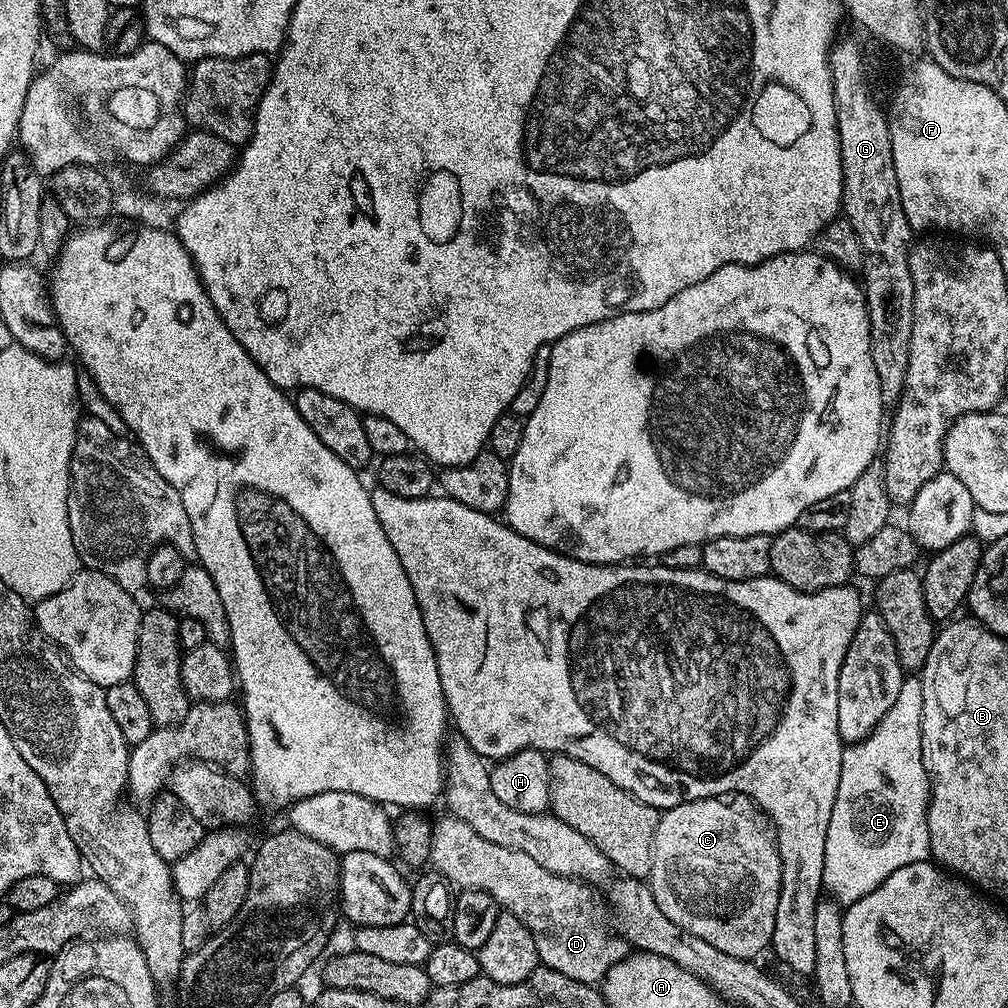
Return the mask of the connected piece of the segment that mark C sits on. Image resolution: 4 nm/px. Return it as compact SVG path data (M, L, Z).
M729 795L727 798L708 796L704 800L691 800L685 804L679 804L673 808L665 808L660 812L658 830L654 830L654 842L652 843L652 875L650 887L654 894L654 902L658 902L658 910L670 918L670 922L682 926L682 930L690 930L698 938L710 942L722 954L730 954L734 958L755 961L756 955L763 948L767 949L772 942L772 935L776 929L776 915L778 914L778 900L781 896L782 886L782 862L780 861L779 847L776 844L776 833L772 827L772 821L768 815L755 804L748 796Z

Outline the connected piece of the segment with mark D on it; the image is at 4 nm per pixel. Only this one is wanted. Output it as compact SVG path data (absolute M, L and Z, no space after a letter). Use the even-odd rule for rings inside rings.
M444 814L433 823L430 864L449 885L465 892L482 890L503 911L514 914L530 930L534 946L538 946L540 964L566 974L566 978L599 985L616 963L630 955L628 941L613 931L605 913L600 913L587 883L571 876L555 876L538 866L530 854L486 842L478 830L466 826L457 816Z

